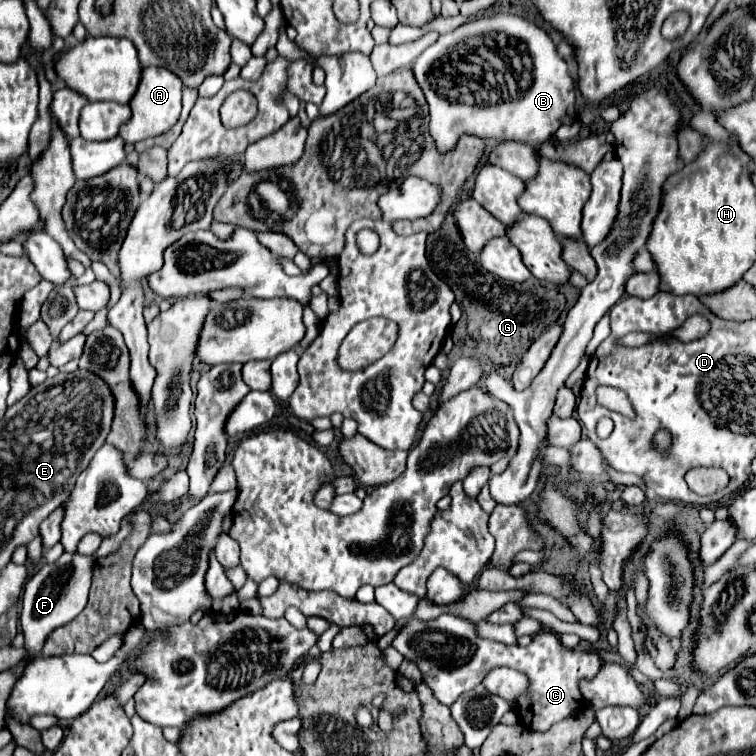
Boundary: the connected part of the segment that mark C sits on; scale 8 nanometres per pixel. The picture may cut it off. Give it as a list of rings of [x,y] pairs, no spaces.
[[[442,614],[434,620],[410,620],[394,636],[392,646],[422,672],[422,684],[426,684],[434,698],[446,706],[452,706],[460,694],[472,690],[482,682],[488,670],[494,666],[510,666],[529,678],[526,696],[516,700],[516,711],[521,722],[532,732],[546,732],[554,722],[564,720],[570,712],[580,710],[582,694],[578,690],[580,678],[592,678],[598,672],[598,654],[588,654],[580,648],[566,650],[552,632],[540,632],[528,646],[506,646],[490,640],[482,640],[476,634],[474,622]]]

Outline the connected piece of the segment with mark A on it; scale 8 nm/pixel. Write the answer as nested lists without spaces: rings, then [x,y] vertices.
[[[156,66],[142,68],[142,78],[140,78],[138,90],[130,100],[132,116],[126,124],[120,126],[120,136],[124,138],[124,142],[136,144],[138,140],[158,136],[158,134],[170,130],[180,116],[180,108],[182,108],[180,96],[182,96],[182,82],[176,74],[170,74],[170,70],[156,68]]]

